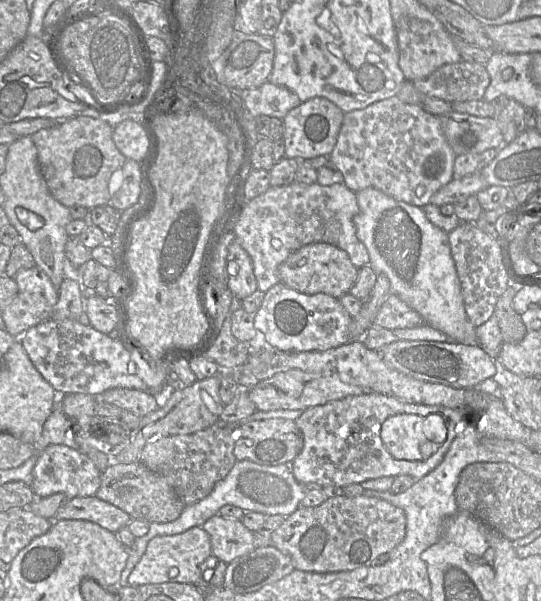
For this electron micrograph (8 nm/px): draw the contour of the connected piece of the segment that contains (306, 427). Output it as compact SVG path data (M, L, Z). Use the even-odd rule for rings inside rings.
M367 392L362 395L358 395L358 396L348 396L341 400L330 401L324 405L307 408L306 410L302 412L301 416L295 421L303 435L303 448L301 452L298 454L298 456L292 462L292 472L293 472L293 475L296 481L302 484L303 486L305 486L306 488L322 488L323 486L326 486L326 485L336 485L339 487L344 487L349 484L361 484L371 479L377 479L381 477L393 477L394 478L399 475L408 475L412 477L415 481L423 478L424 476L429 474L431 471L433 471L442 462L452 442L446 442L439 451L437 451L436 453L432 454L429 458L422 460L422 461L406 461L406 460L395 459L385 448L382 442L381 436L380 436L380 431L381 431L381 426L383 422L387 418L394 416L394 415L398 415L398 414L419 414L423 416L435 414L443 418L448 417L448 419L451 422L451 427L454 427L455 429L455 426L456 426L455 437L457 433L463 431L463 429L466 426L467 420L470 417L469 413L464 410L452 409L452 408L447 408L447 407L442 407L442 406L430 406L430 405L424 405L424 404L410 403L410 402L400 400L393 396L386 396L386 395L375 393L375 392Z

